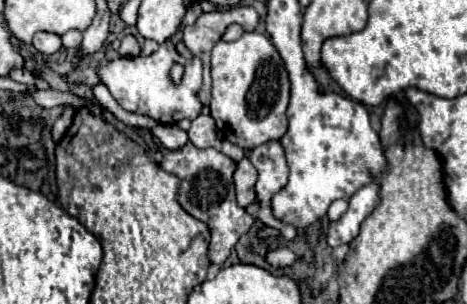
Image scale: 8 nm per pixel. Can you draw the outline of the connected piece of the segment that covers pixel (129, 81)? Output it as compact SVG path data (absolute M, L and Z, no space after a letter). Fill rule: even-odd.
M172 41L162 43L158 51L150 57L138 55L108 61L106 65L98 67L98 77L110 89L112 97L118 101L122 109L148 115L158 123L178 123L180 119L196 119L202 113L202 103L196 97L202 85L202 61L198 57L180 57ZM174 63L180 63L184 67L184 77L180 83L174 83L170 79L170 69Z

